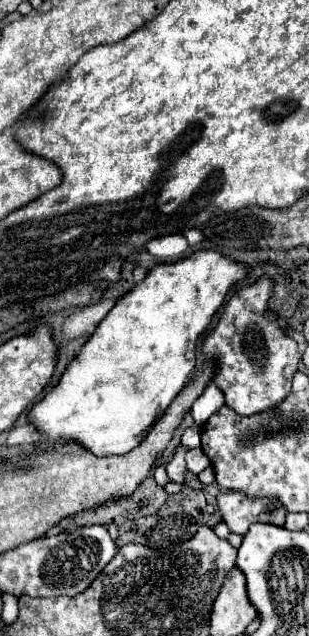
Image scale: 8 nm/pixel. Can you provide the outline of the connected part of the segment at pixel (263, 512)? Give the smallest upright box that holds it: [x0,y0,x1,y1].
[217,490,287,536]

